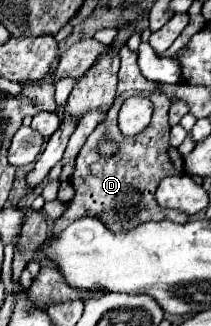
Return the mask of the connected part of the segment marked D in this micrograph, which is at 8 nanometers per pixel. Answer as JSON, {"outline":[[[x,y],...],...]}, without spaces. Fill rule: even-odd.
{"outline":[[[126,91],[114,99],[112,109],[108,111],[106,119],[102,123],[98,123],[98,127],[90,133],[90,137],[86,139],[84,147],[80,149],[80,153],[76,157],[76,169],[74,169],[74,175],[70,177],[70,183],[74,187],[74,197],[68,201],[68,209],[64,211],[64,215],[54,221],[52,237],[60,235],[62,229],[66,229],[70,215],[76,215],[74,219],[80,219],[84,215],[96,217],[100,221],[102,219],[120,219],[120,223],[118,223],[120,229],[132,229],[146,221],[162,221],[162,219],[172,219],[176,223],[188,221],[188,217],[184,213],[178,213],[178,211],[174,213],[174,211],[162,209],[154,197],[156,187],[164,177],[184,173],[184,157],[180,155],[180,151],[176,147],[170,145],[170,139],[168,139],[170,137],[168,109],[170,109],[170,99],[166,99],[166,95],[154,95],[154,93],[146,93],[146,91]],[[130,95],[142,95],[154,103],[154,115],[152,115],[150,125],[136,137],[124,137],[118,131],[118,123],[116,123],[118,109],[120,109],[122,101]],[[102,139],[114,141],[118,145],[118,151],[114,155],[104,157],[100,153]]]}

